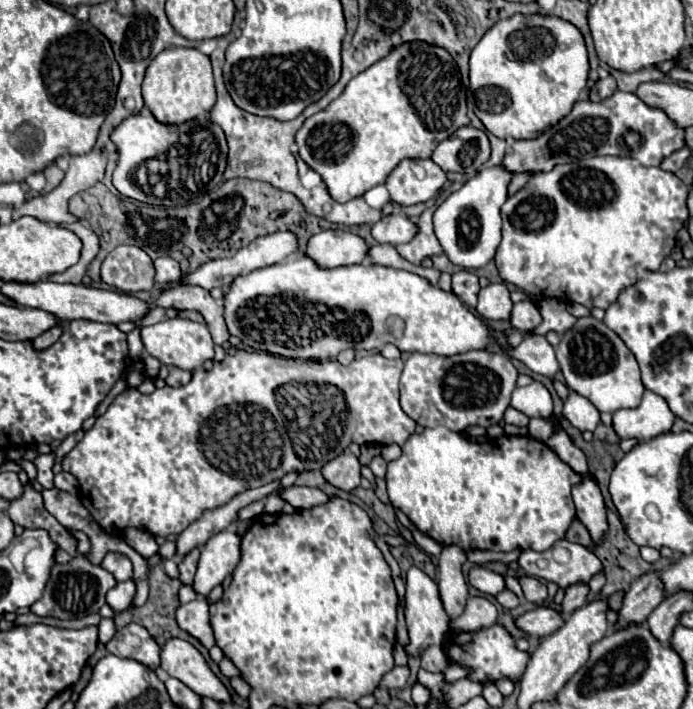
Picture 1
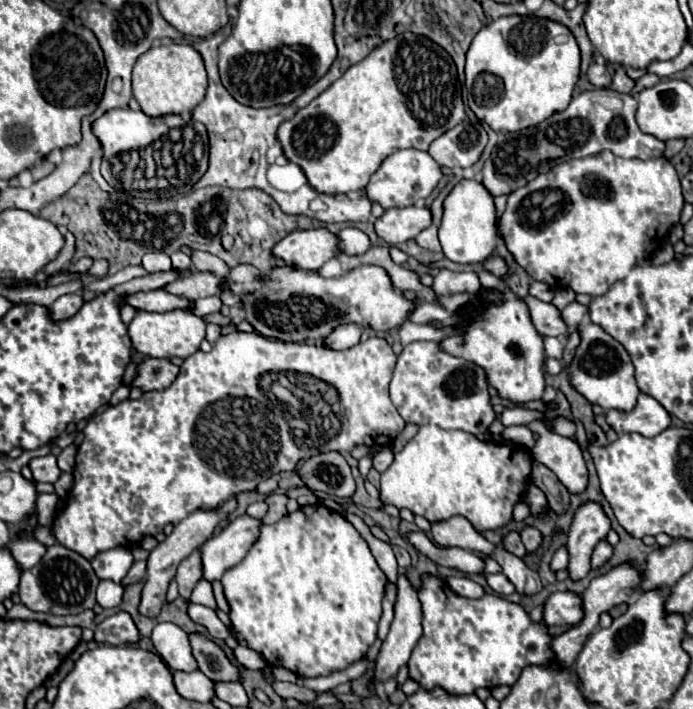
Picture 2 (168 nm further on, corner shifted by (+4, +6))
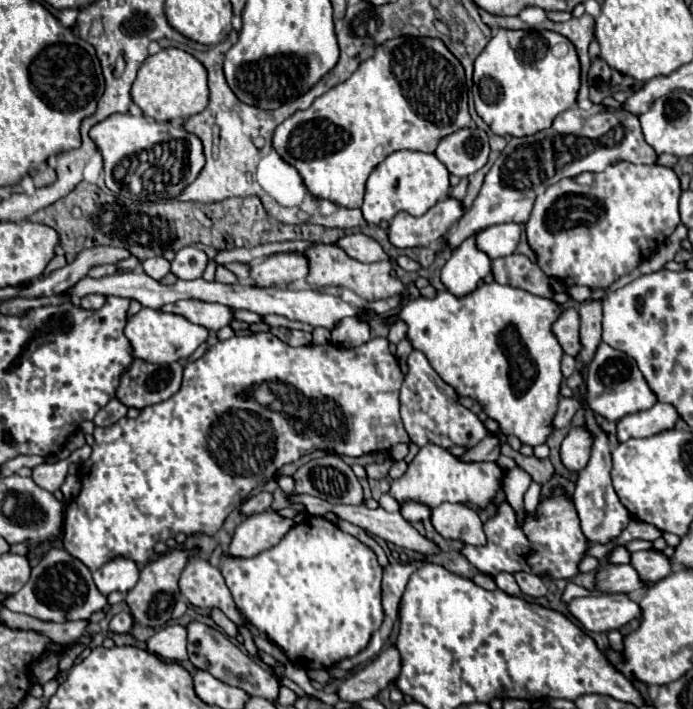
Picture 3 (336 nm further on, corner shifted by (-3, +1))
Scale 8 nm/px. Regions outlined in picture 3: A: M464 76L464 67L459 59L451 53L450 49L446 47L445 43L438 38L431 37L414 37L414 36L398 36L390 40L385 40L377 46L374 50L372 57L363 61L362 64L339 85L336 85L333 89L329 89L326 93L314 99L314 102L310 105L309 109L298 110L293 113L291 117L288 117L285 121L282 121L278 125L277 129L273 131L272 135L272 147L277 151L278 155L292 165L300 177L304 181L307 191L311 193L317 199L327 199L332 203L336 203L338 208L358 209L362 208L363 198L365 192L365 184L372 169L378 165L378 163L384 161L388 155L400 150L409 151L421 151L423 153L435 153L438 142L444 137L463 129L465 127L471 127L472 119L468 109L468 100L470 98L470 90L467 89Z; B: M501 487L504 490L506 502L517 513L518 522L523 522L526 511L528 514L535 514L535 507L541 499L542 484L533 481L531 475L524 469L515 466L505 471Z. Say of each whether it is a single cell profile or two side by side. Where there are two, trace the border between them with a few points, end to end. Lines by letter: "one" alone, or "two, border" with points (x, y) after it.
A: one
B: two, border (532, 480), (522, 498), (526, 510)

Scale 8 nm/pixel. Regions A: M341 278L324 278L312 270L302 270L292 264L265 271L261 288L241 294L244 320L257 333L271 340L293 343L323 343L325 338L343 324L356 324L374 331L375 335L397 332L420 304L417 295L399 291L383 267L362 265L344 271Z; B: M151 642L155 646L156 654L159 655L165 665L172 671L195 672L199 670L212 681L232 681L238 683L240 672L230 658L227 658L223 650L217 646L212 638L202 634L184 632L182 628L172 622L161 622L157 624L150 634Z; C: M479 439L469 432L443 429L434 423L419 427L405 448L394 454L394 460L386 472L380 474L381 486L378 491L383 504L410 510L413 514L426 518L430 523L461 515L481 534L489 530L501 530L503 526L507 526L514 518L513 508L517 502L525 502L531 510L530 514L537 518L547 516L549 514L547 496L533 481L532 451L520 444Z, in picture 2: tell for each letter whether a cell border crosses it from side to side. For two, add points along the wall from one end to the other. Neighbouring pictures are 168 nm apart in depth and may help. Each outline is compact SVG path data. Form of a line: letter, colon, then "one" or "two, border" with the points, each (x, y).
A: one
B: two, border (190, 635), (188, 640), (198, 669)
C: one

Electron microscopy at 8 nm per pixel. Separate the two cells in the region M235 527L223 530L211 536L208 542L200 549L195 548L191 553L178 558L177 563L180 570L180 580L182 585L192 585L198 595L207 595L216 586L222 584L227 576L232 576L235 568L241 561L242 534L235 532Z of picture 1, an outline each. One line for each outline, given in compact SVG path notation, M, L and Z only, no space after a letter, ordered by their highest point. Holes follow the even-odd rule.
M235 527L223 530L211 536L208 542L200 547L200 557L198 560L197 571L192 584L193 589L198 595L207 597L207 595L216 586L222 584L227 576L232 576L235 568L241 561L241 542L242 534L235 532Z
M195 548L191 553L178 558L177 563L180 570L180 580L182 585L192 585L197 571L200 549Z

